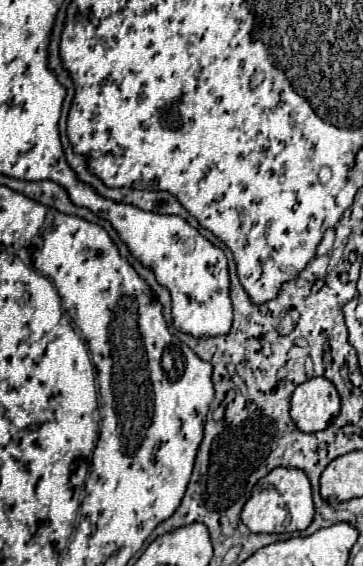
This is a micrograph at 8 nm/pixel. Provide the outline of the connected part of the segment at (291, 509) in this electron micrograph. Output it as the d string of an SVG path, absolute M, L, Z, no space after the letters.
M278 467L258 487L254 487L254 495L242 509L242 523L252 533L294 533L310 527L314 519L314 501L312 487L304 471Z

